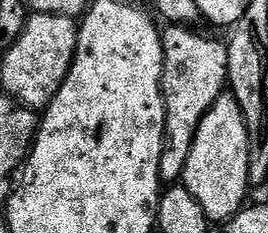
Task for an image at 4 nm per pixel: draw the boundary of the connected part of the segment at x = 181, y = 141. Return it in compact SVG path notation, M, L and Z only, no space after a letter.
M170 25L161 35L161 47L165 49L165 63L161 77L161 95L165 101L165 143L159 160L161 181L177 184L182 181L187 168L187 156L191 156L191 144L203 116L226 93L228 45L217 38L200 34L197 28Z

